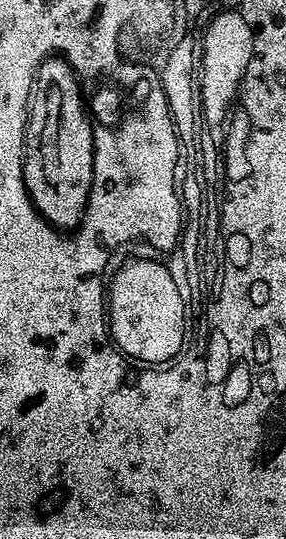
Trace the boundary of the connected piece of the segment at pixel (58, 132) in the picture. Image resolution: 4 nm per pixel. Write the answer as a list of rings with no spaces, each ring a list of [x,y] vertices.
[[[50,56],[41,63],[37,70],[37,75],[33,77],[33,97],[29,99],[29,119],[25,121],[25,149],[23,151],[23,161],[21,163],[21,175],[25,178],[25,187],[29,193],[30,200],[33,201],[33,207],[38,214],[45,217],[51,225],[56,226],[62,232],[72,231],[81,225],[81,218],[85,215],[85,205],[91,192],[93,183],[93,131],[94,123],[91,121],[90,111],[87,109],[87,98],[81,95],[81,82],[76,69],[70,63],[66,62],[60,56]]]

